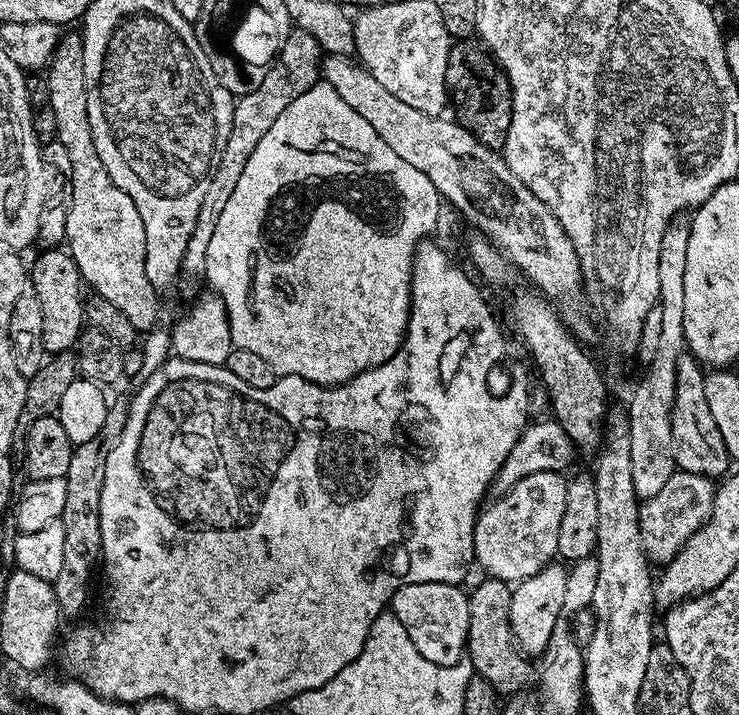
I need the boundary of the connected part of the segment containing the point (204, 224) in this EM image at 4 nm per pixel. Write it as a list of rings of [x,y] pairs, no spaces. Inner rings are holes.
[[[292,30],[285,35],[275,60],[268,67],[266,78],[250,94],[239,97],[232,105],[232,121],[230,122],[230,138],[226,138],[226,147],[218,158],[218,166],[214,170],[214,178],[206,190],[206,198],[202,198],[202,207],[198,210],[198,218],[194,220],[194,230],[190,232],[190,242],[186,244],[186,254],[180,263],[180,276],[184,283],[180,288],[184,292],[191,290],[196,279],[201,279],[206,270],[206,250],[210,250],[210,241],[214,230],[218,226],[218,218],[222,209],[228,205],[230,198],[234,195],[235,188],[246,170],[246,162],[250,162],[250,154],[258,142],[262,142],[266,130],[278,122],[278,114],[294,102],[306,90],[310,90],[321,79],[322,76],[322,51],[318,41],[310,33]]]

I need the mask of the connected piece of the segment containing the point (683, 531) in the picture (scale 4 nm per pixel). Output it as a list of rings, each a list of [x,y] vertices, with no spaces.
[[[678,470],[662,485],[658,494],[641,503],[640,537],[644,543],[644,555],[653,565],[663,566],[672,561],[688,539],[707,522],[714,506],[716,489],[717,485],[709,477]]]

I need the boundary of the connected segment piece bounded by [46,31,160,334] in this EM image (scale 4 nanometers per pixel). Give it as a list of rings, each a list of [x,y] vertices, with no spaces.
[[[65,31],[46,65],[56,139],[66,146],[66,158],[70,158],[67,175],[72,179],[72,205],[66,208],[66,248],[78,266],[81,281],[87,287],[89,284],[95,295],[118,306],[137,333],[147,334],[157,327],[160,300],[156,297],[157,285],[146,278],[146,230],[142,214],[138,214],[138,206],[134,206],[134,198],[130,198],[130,194],[126,194],[126,190],[119,188],[114,178],[106,174],[106,166],[102,166],[102,158],[98,158],[90,114],[86,110],[88,95],[82,62],[83,45],[84,38],[79,31]]]

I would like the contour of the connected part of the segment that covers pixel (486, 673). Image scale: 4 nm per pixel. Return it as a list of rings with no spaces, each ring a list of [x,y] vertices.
[[[484,578],[484,581],[481,582],[480,585],[477,586],[476,589],[471,589],[468,605],[470,606],[470,630],[468,631],[468,647],[466,649],[466,660],[470,665],[473,673],[475,675],[481,676],[482,678],[486,678],[486,682],[490,682],[490,686],[494,691],[497,692],[501,697],[511,698],[517,694],[524,694],[529,691],[528,687],[533,687],[534,681],[537,679],[538,672],[534,667],[533,661],[529,659],[529,657],[525,656],[523,652],[521,652],[518,645],[516,645],[515,640],[512,638],[512,627],[510,626],[510,598],[512,597],[512,588],[509,587],[505,581],[502,580],[493,580],[491,578]]]

